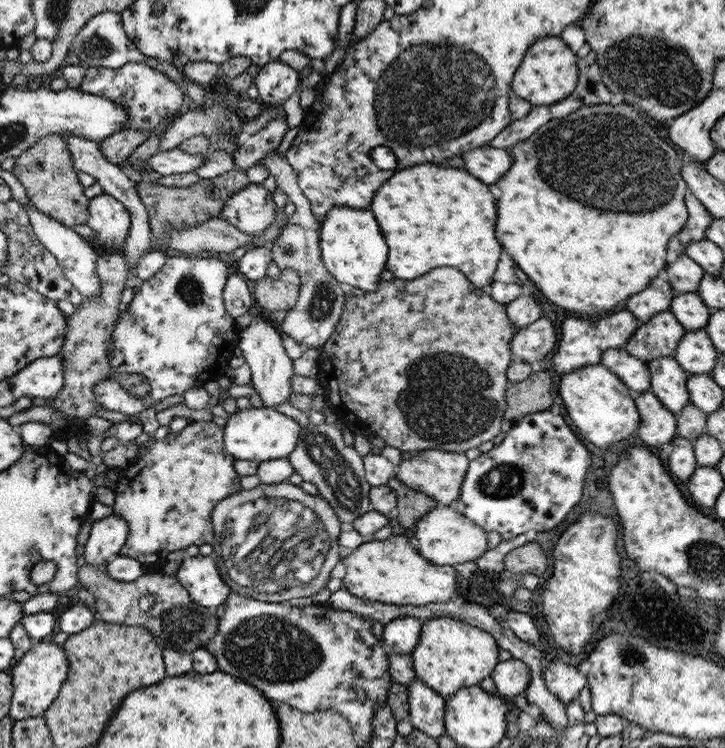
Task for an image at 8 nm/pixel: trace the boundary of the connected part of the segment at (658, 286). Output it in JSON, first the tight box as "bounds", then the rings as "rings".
{"bounds":[625,277,674,325],"rings":[[[655,277],[649,284],[651,286],[629,296],[625,302],[625,310],[631,312],[641,325],[653,314],[668,310],[669,302],[674,296],[669,283],[659,277]]]}

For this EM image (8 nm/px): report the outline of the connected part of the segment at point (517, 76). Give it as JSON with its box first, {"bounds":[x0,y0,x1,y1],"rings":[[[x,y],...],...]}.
{"bounds":[510,38,577,106],"rings":[[[559,38],[537,39],[523,55],[510,84],[512,93],[533,106],[556,104],[571,95],[577,82],[575,53]]]}

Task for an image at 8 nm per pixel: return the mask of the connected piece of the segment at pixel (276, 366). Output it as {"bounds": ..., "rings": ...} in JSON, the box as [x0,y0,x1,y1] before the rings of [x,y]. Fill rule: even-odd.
{"bounds":[237,311,293,408],"rings":[[[262,311],[251,319],[247,328],[238,334],[237,346],[241,350],[244,362],[250,368],[251,387],[260,398],[261,406],[273,408],[277,404],[287,402],[291,388],[289,388],[289,378],[293,374],[292,360],[287,357],[285,349],[281,345],[280,331],[271,319],[264,315]]]}

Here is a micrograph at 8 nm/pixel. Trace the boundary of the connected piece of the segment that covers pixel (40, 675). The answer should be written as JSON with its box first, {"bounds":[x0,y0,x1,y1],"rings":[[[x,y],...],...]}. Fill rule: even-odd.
{"bounds":[7,642,67,724],"rings":[[[41,642],[37,646],[33,644],[30,650],[8,669],[11,677],[11,700],[7,716],[13,724],[25,718],[42,716],[51,701],[55,700],[63,680],[67,678],[65,659],[62,646],[51,644],[51,642]]]}

